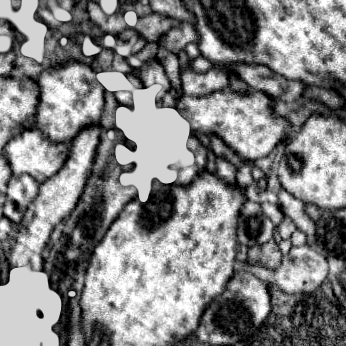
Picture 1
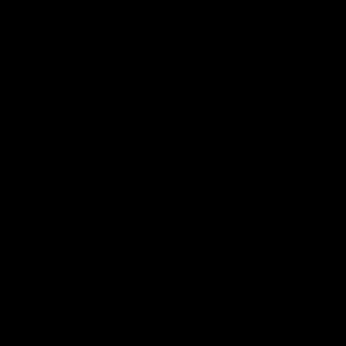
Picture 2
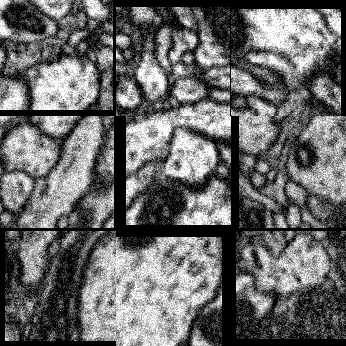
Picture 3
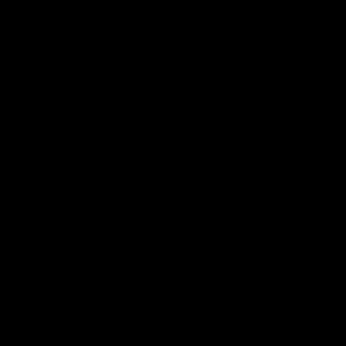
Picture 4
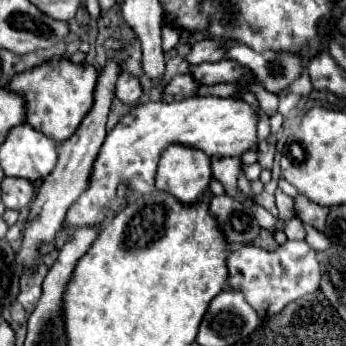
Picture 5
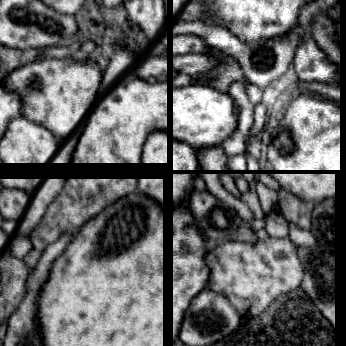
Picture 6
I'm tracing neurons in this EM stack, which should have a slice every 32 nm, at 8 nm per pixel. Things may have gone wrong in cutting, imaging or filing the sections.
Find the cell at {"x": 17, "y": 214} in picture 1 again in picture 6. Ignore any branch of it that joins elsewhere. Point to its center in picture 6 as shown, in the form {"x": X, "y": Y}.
{"x": 13, "y": 205}

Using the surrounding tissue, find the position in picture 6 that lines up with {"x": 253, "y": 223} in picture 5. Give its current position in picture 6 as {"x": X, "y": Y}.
{"x": 237, "y": 220}

